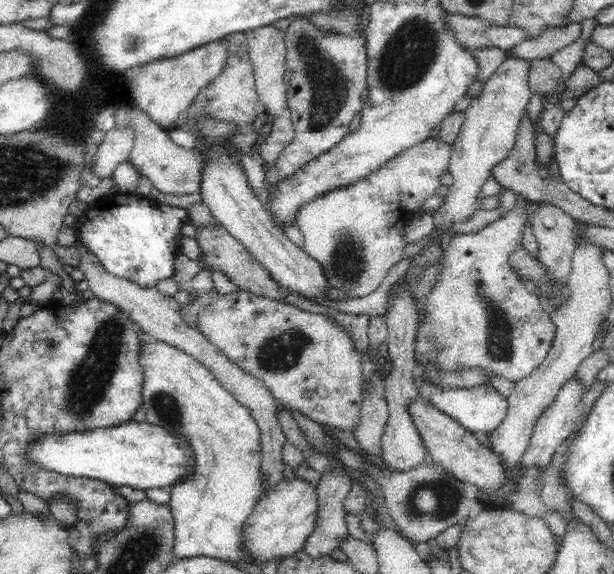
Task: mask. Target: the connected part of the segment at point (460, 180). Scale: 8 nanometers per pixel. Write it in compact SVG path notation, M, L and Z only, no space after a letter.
M506 58L501 67L483 82L483 89L463 111L463 127L457 139L450 144L448 171L453 176L453 185L443 198L443 203L432 212L434 229L443 231L451 223L467 221L480 207L478 196L482 186L495 165L501 163L516 143L516 133L531 98L528 88L529 62L523 59Z

